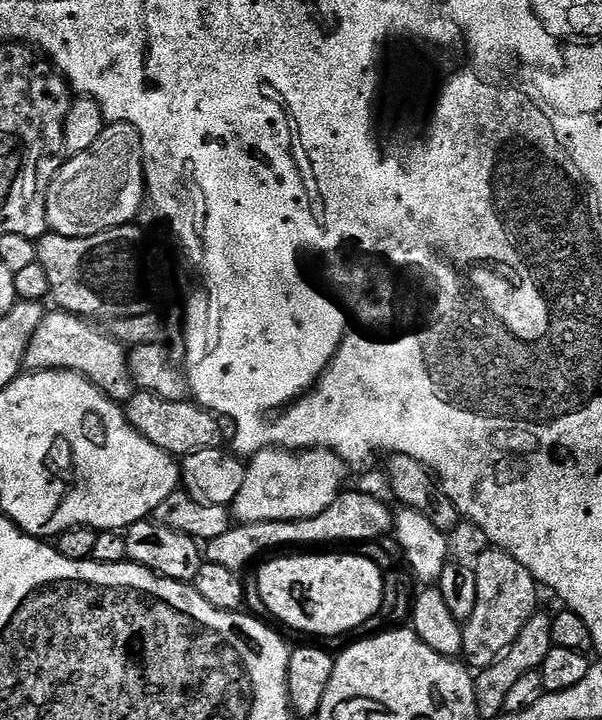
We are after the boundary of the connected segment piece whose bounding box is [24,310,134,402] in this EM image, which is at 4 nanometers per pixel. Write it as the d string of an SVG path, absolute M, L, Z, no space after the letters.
M49 311L42 318L34 338L24 355L24 368L28 372L77 372L84 376L95 388L114 402L131 399L134 385L128 375L128 358L125 345L119 344L107 331L99 332L95 323L73 312Z

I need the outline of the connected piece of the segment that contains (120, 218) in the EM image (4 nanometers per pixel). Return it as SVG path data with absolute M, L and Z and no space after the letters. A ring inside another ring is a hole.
M109 123L98 142L82 154L68 156L46 194L48 227L59 236L86 238L131 224L146 202L142 138L133 124Z

